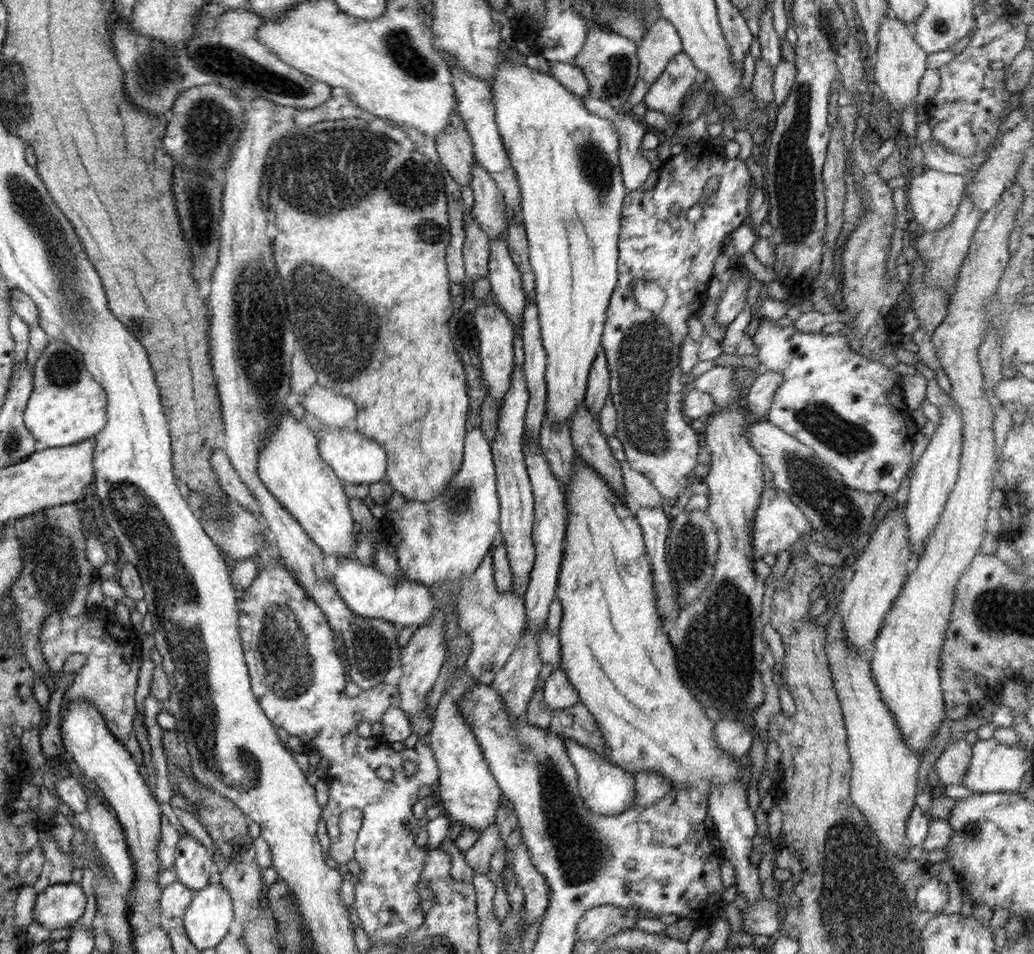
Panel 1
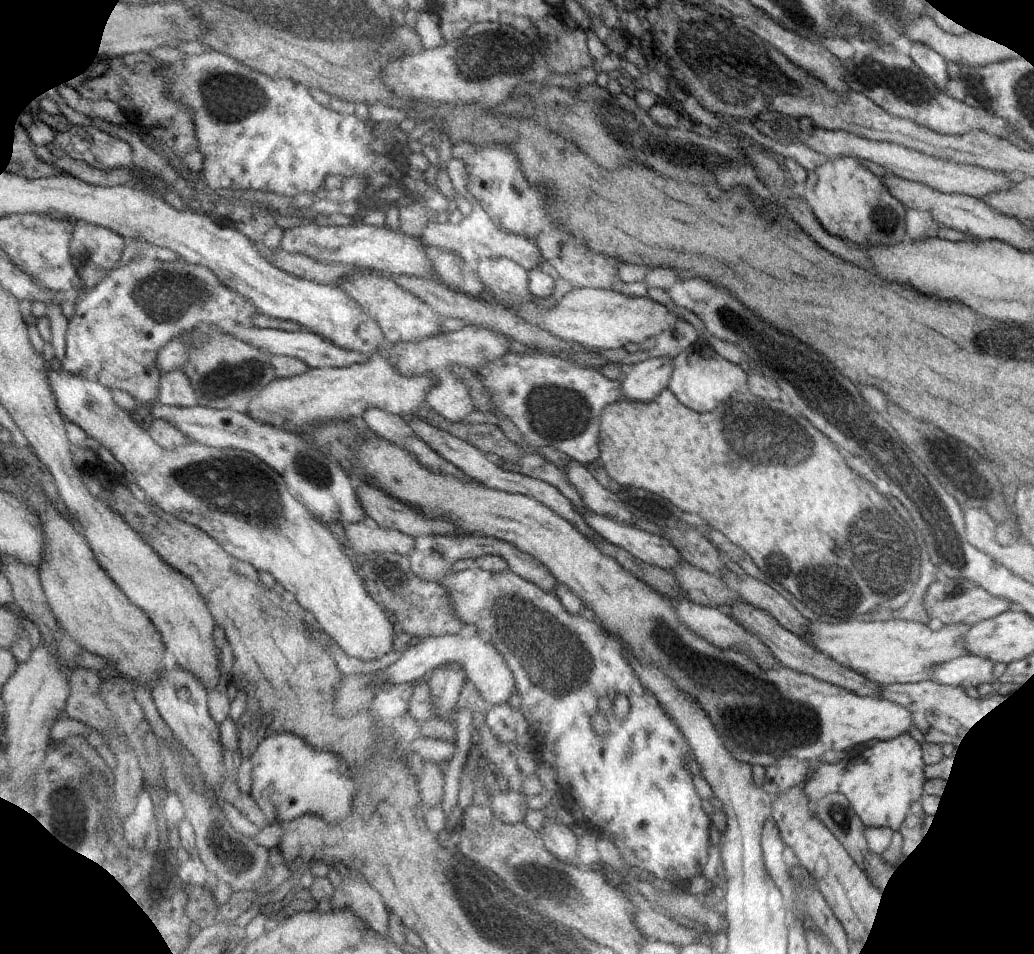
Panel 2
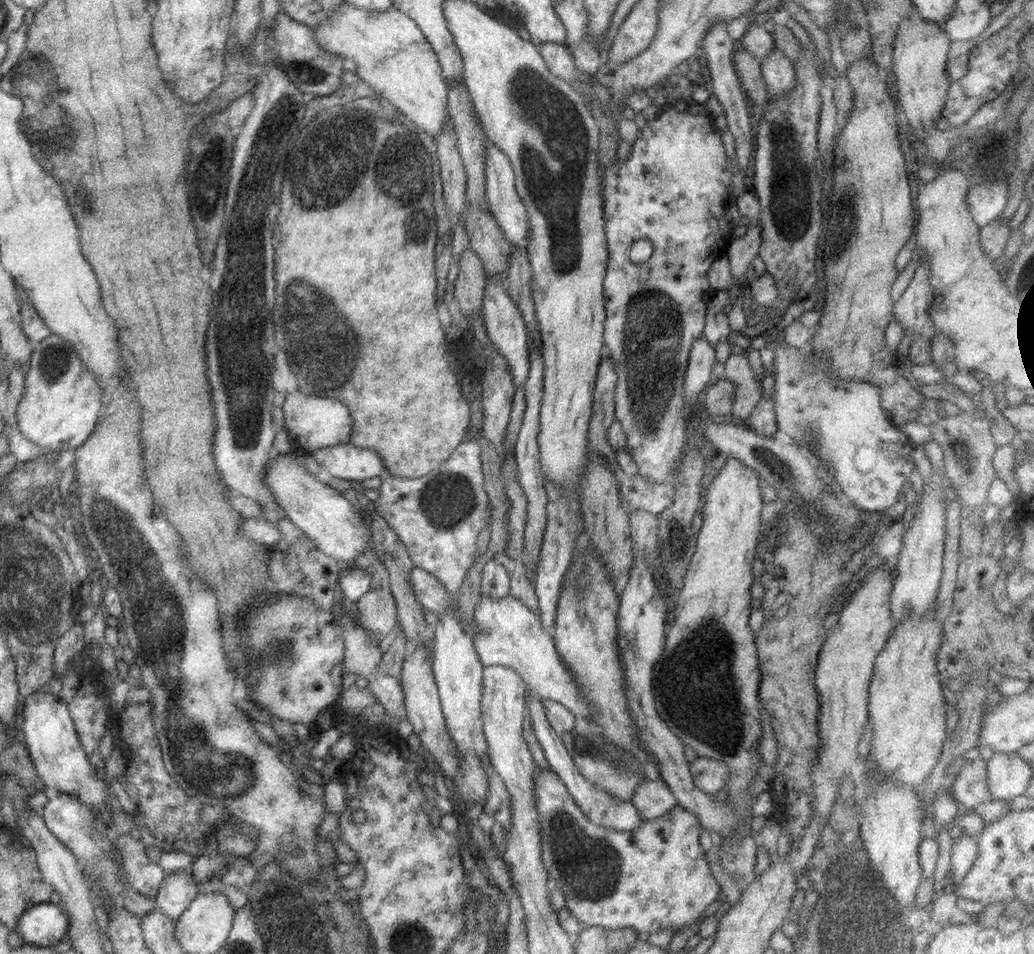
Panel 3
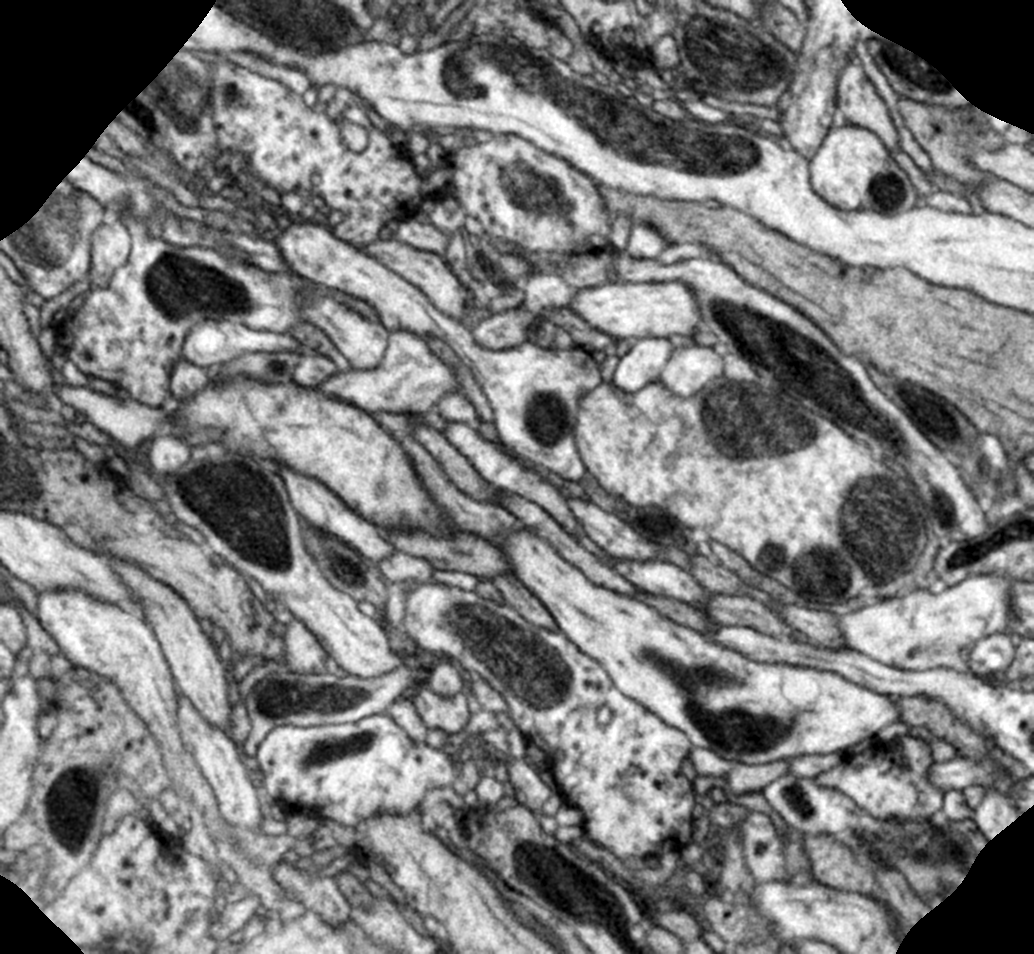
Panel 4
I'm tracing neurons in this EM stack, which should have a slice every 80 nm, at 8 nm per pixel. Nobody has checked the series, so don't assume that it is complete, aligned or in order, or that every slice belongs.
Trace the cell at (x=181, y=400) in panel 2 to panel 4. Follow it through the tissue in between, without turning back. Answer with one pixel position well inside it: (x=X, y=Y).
(x=185, y=380)

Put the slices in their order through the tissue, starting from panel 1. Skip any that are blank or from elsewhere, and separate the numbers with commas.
1, 4, 3, 2

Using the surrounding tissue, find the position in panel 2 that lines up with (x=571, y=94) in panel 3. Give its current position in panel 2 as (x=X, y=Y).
(x=767, y=762)

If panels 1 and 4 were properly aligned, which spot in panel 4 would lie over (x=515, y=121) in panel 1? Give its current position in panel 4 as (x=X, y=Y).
(x=824, y=691)

